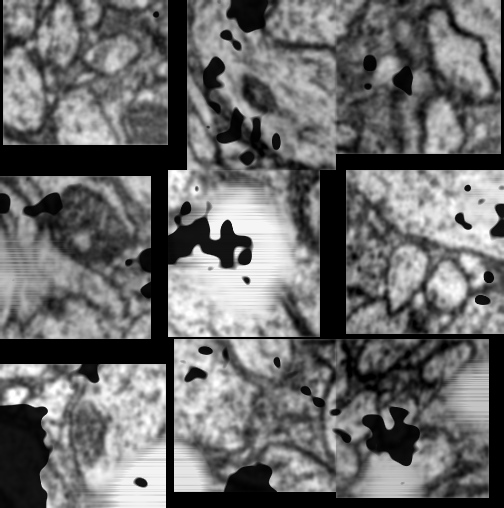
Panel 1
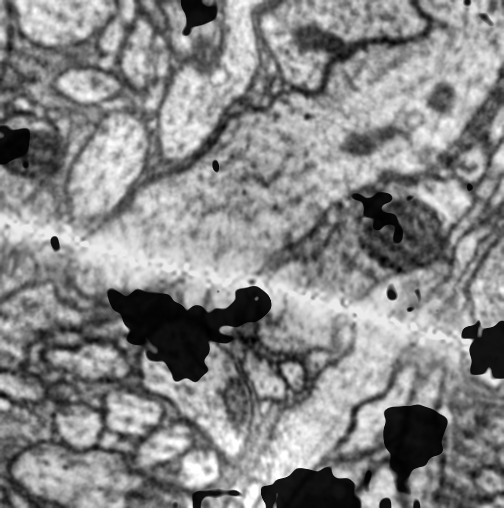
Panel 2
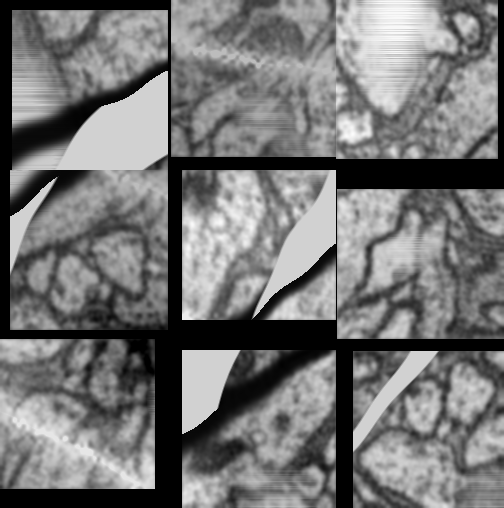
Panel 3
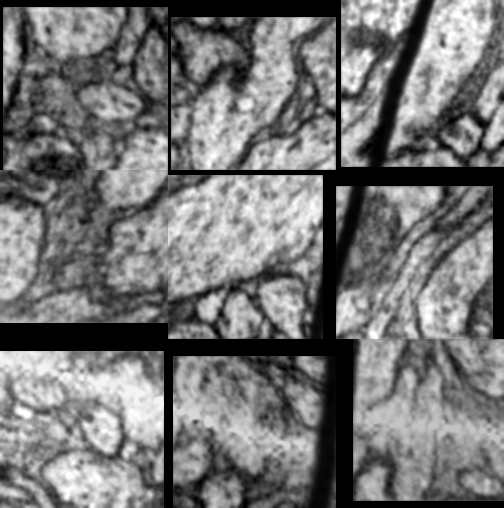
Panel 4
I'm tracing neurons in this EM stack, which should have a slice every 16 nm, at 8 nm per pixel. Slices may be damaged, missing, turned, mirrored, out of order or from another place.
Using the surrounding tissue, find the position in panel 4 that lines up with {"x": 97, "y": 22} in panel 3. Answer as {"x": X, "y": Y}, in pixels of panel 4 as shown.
{"x": 167, "y": 188}

